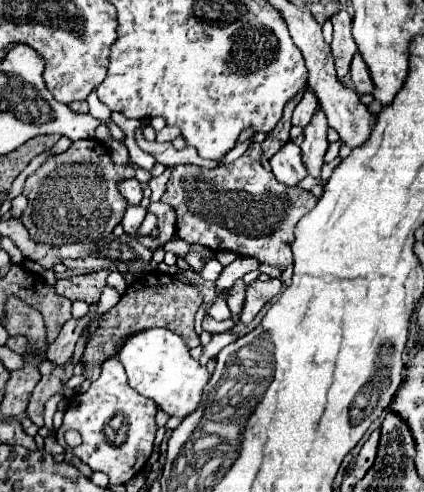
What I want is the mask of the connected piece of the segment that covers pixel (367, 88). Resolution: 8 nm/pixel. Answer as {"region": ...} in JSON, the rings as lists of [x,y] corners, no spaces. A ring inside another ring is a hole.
{"region":[[[356,52],[354,58],[352,58],[350,74],[352,74],[352,82],[354,82],[356,92],[360,92],[360,94],[370,94],[370,92],[374,90],[374,84],[372,84],[370,72],[368,72],[368,66],[366,66],[366,62],[362,60],[362,56],[360,56],[358,52]]]}

